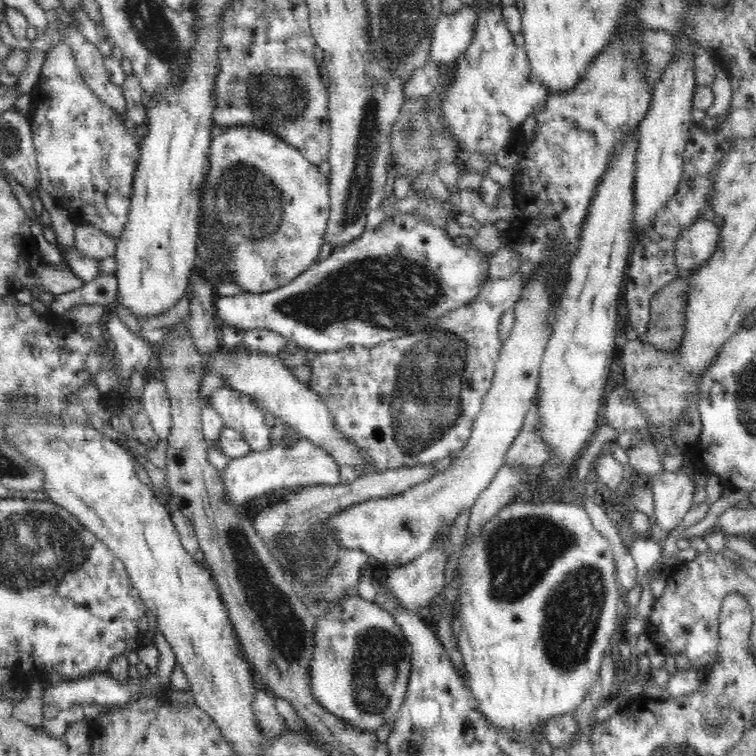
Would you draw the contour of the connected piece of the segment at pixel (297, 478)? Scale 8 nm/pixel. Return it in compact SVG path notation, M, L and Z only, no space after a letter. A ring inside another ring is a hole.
M298 437L287 447L283 438L276 446L272 445L263 451L251 450L242 458L232 458L222 474L226 497L238 508L250 500L256 500L262 494L266 496L282 488L288 491L306 485L331 485L340 482L339 465L333 460L333 456L304 437Z

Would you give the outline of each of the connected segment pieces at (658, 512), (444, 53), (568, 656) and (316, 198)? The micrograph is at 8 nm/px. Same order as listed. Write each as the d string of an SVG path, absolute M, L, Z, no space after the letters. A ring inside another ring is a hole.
M686 460L679 472L664 470L658 476L647 478L653 492L655 523L664 532L674 530L693 507L692 497L696 487L692 479L694 472L695 468Z
M463 5L452 14L440 14L432 27L429 60L444 67L454 68L458 57L472 42L477 12L473 6Z
M516 499L510 501L500 512L497 512L473 539L465 538L460 556L458 556L456 571L461 574L461 581L457 588L455 616L458 616L462 623L457 645L465 664L467 683L478 701L478 707L498 731L506 733L512 741L522 741L532 751L540 749L541 753L540 739L534 737L533 733L545 737L543 726L554 715L570 715L582 702L586 693L597 681L601 662L608 656L611 649L615 649L616 641L620 637L616 631L615 621L621 615L618 605L623 601L624 592L616 578L616 561L612 555L612 543L610 539L598 531L598 528L594 527L590 515L582 505L563 500L559 502L532 502L531 500Z
M251 123L242 126L232 126L222 129L222 134L215 136L211 143L211 154L209 155L209 167L206 166L205 180L201 185L201 200L199 201L199 220L205 222L203 232L209 234L209 240L215 243L217 250L229 246L231 253L225 260L229 277L234 284L241 286L246 291L258 294L280 288L292 282L301 272L312 266L317 260L320 246L324 244L324 235L329 217L329 180L322 175L318 166L312 164L298 149L288 144L282 138L252 126Z

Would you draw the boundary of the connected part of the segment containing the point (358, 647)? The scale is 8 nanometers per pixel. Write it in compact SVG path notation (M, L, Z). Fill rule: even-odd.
M346 596L331 606L328 615L317 617L314 628L314 654L310 662L310 687L314 699L332 715L363 731L375 731L392 722L404 702L412 668L412 645L394 617L375 603L357 596Z

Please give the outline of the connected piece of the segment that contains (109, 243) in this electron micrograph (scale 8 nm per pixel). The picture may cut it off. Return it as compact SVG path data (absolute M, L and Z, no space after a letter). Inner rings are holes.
M77 220L75 224L75 247L88 258L102 261L103 258L115 256L117 240L104 233L102 229Z

